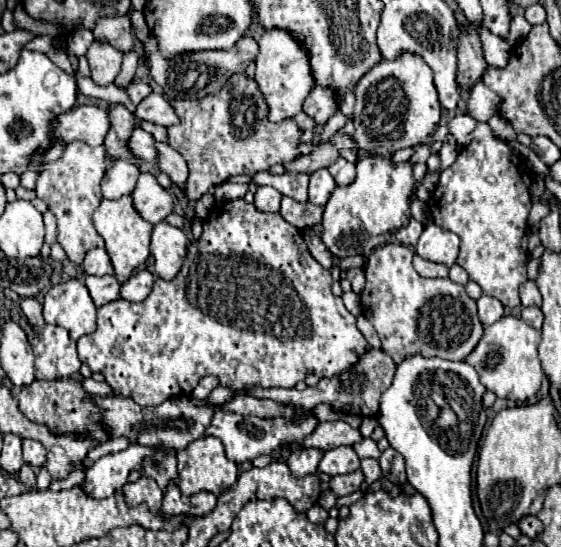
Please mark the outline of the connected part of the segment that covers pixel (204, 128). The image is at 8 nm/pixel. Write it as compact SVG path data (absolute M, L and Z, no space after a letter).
M246 72L232 74L228 84L220 92L204 96L204 100L168 100L180 124L168 130L168 144L178 150L188 162L188 180L184 184L184 196L188 200L198 200L212 186L226 182L236 174L256 174L268 170L274 164L286 164L300 156L300 136L294 118L282 122L268 120L268 104L256 84Z

